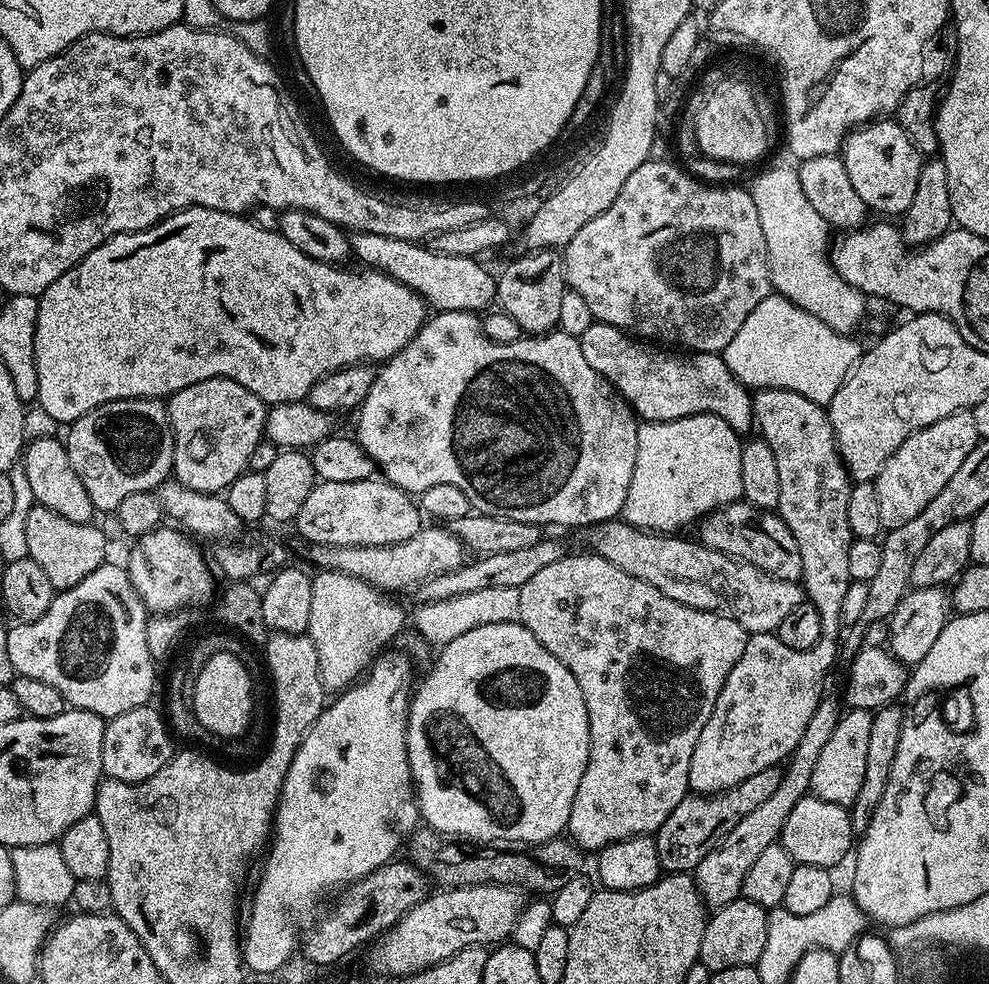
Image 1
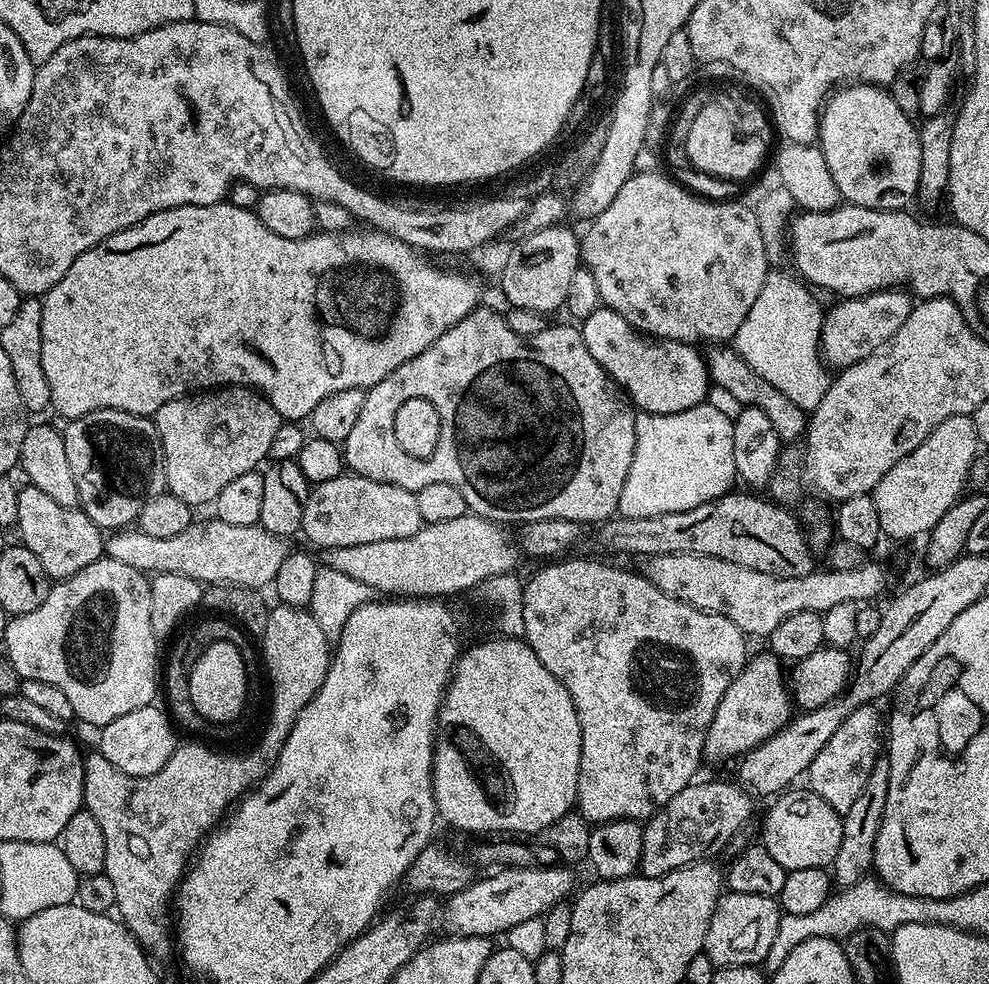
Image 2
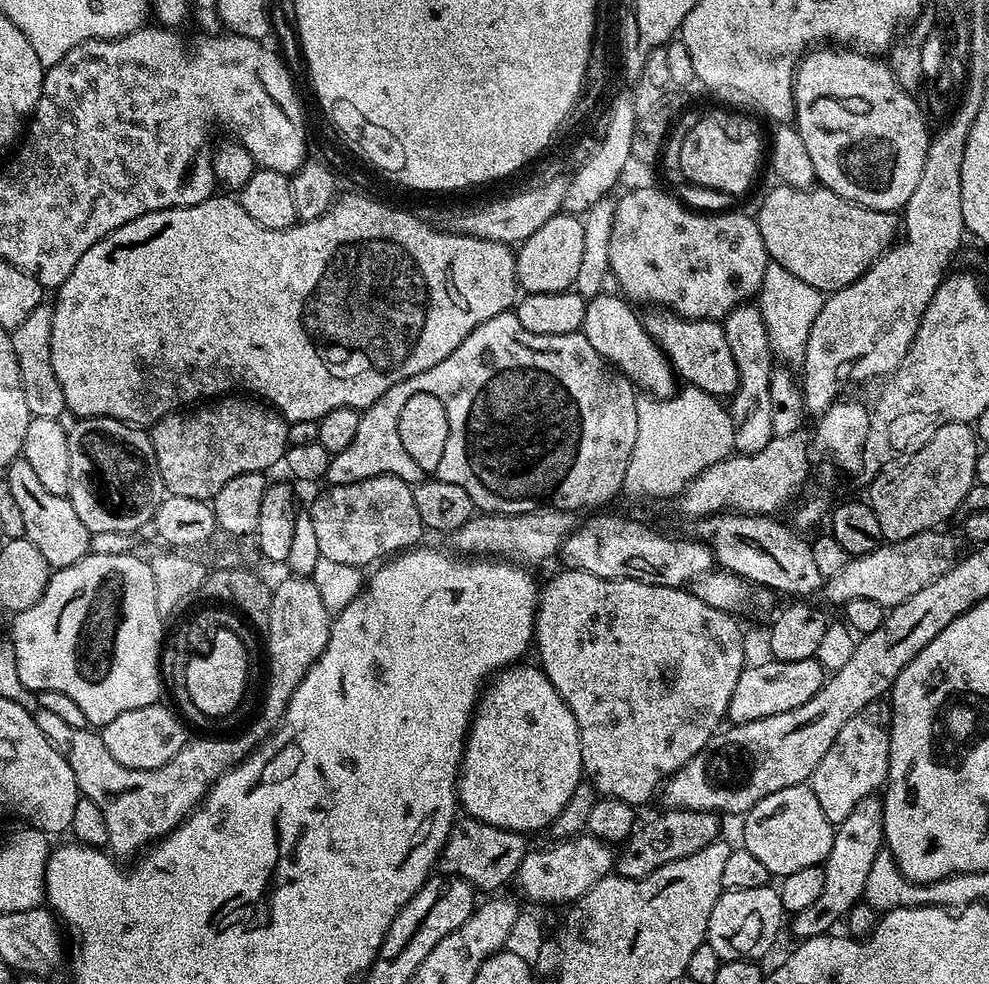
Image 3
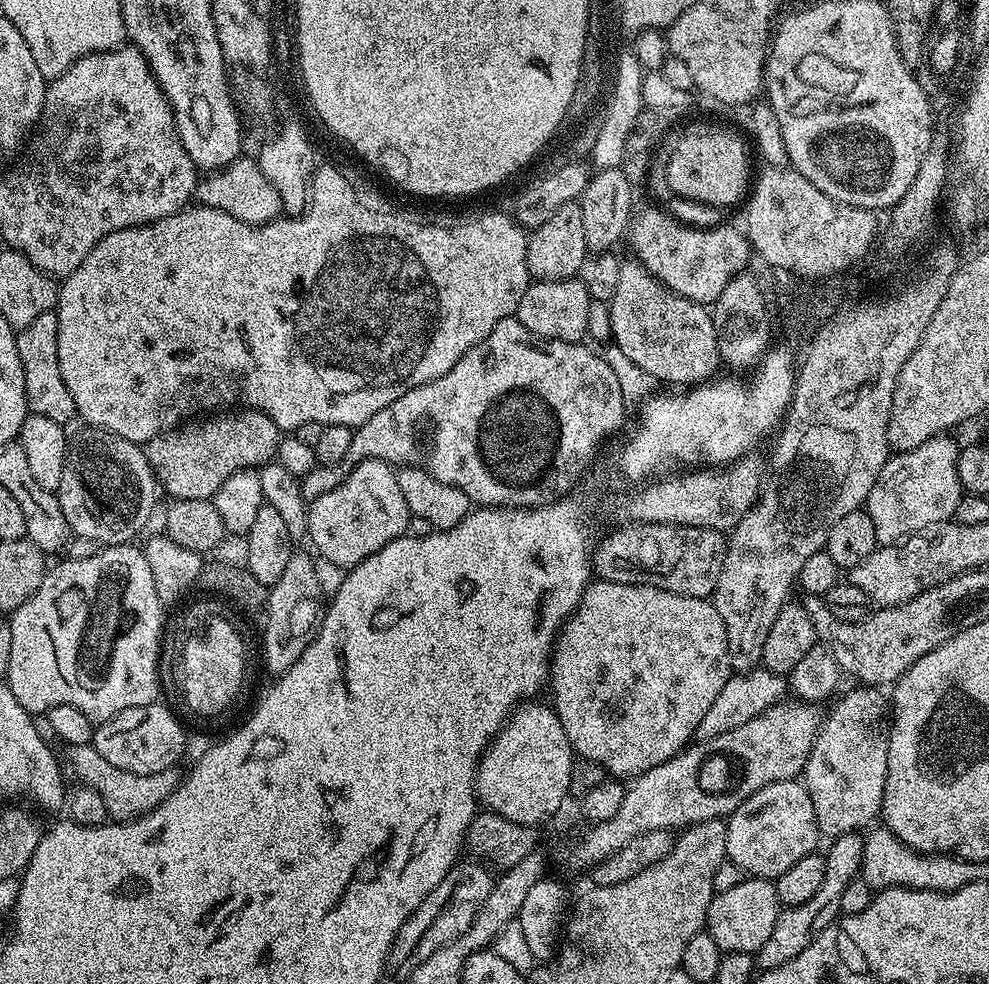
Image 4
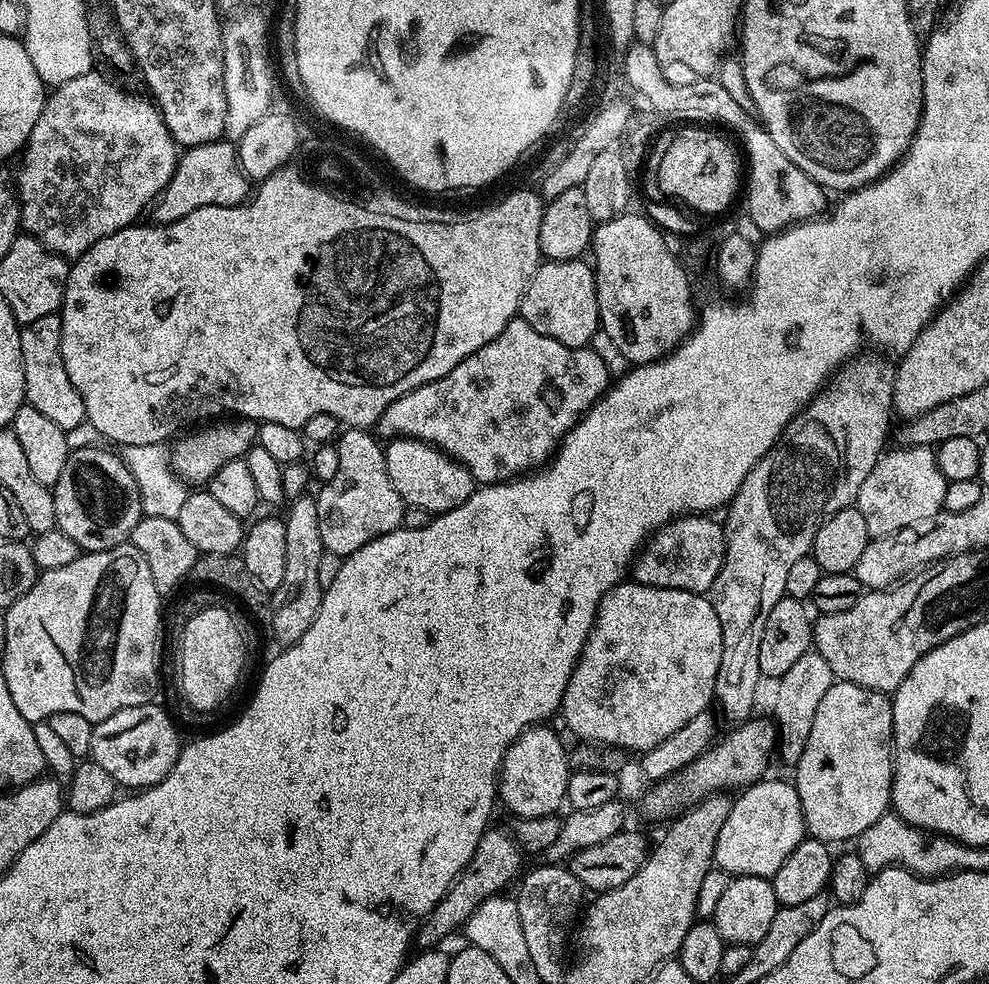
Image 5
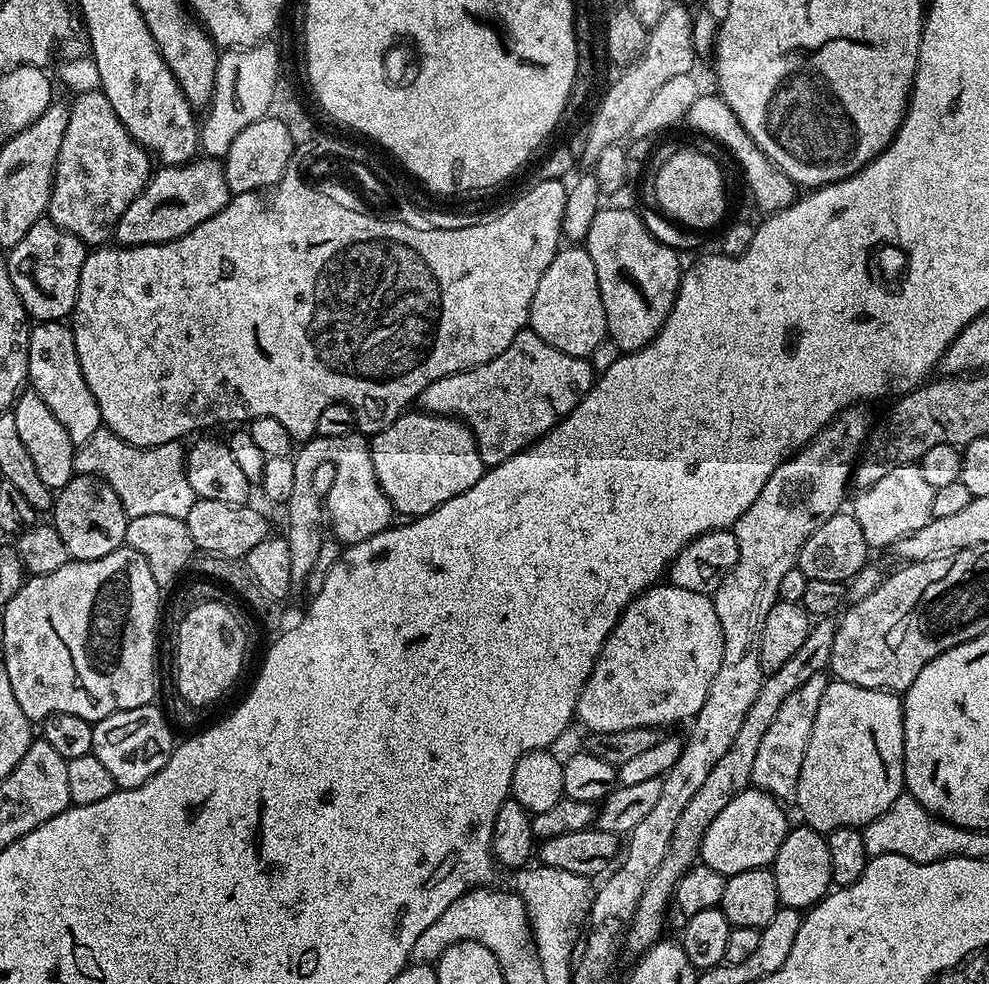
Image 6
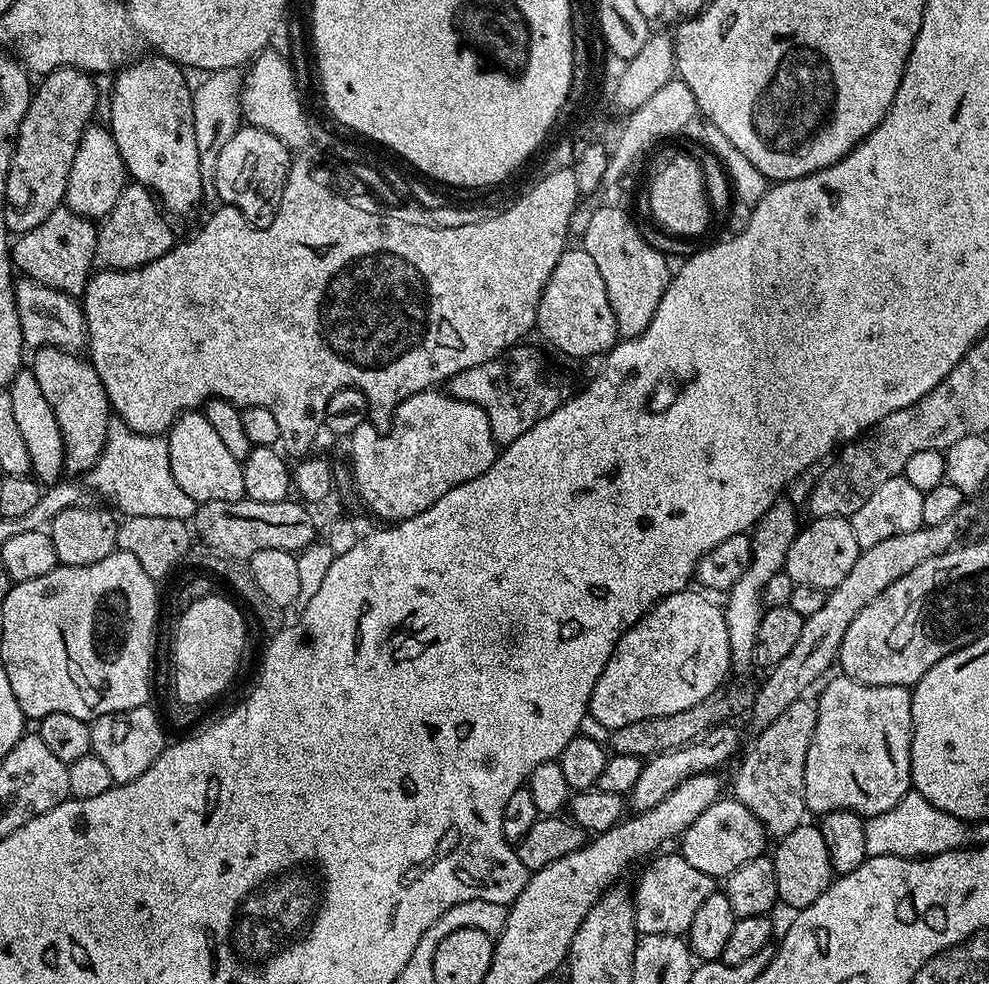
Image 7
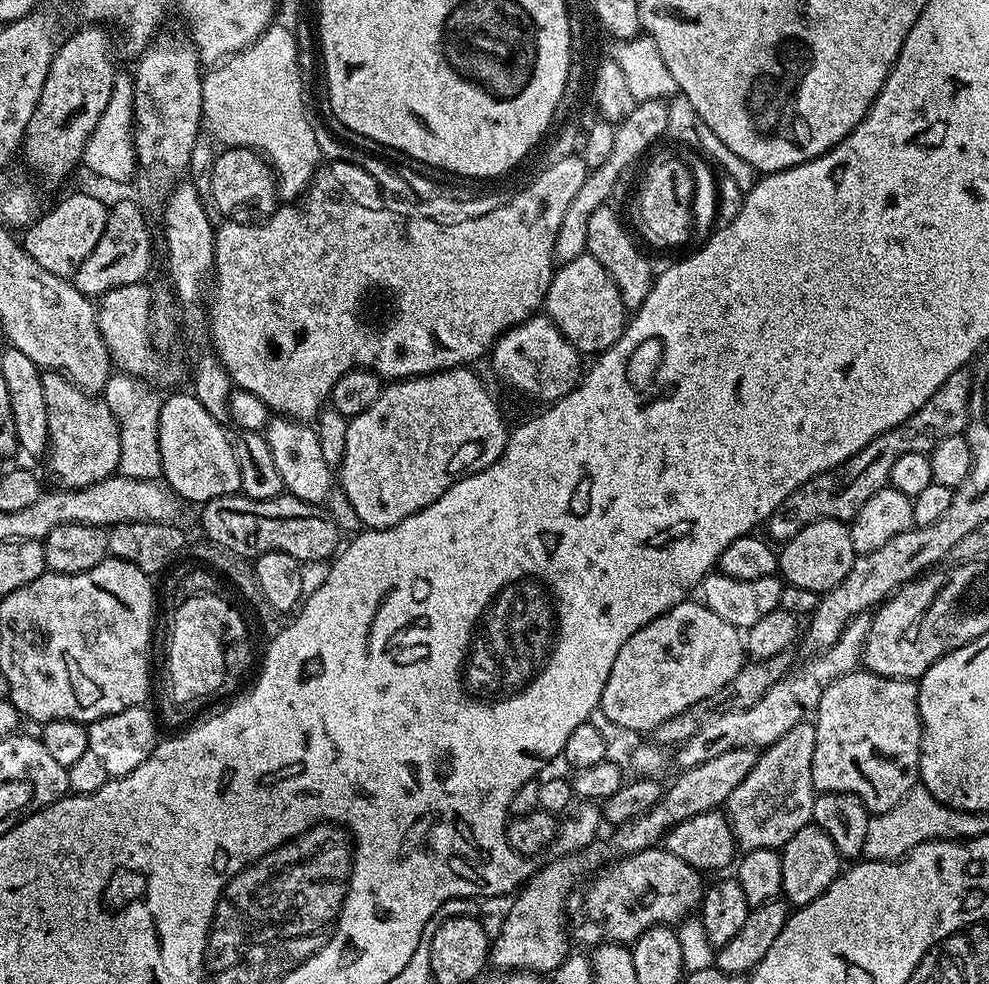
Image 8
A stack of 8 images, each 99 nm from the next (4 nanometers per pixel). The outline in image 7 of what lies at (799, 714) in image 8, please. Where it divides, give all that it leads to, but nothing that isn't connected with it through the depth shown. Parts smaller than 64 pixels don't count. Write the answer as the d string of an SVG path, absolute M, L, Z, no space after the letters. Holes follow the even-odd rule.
M725 722L717 724L709 732L704 733L699 740L693 744L682 746L678 750L663 752L657 756L651 757L641 767L638 774L638 782L634 782L630 793L630 808L633 813L645 812L650 810L650 806L658 806L666 794L670 794L679 784L688 776L697 776L703 772L716 772L720 767L741 749L740 732L731 723Z

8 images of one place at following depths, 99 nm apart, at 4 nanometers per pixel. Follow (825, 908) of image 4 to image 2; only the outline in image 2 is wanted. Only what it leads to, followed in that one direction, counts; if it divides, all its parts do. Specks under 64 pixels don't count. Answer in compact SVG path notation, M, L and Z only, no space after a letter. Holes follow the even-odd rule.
M881 758L874 762L870 778L866 778L866 786L862 786L862 791L850 805L850 810L842 814L842 846L838 846L838 854L830 865L830 875L837 889L854 886L854 882L869 875L874 858L874 842L878 838L878 830L882 826L886 810L886 794L890 794L890 762L887 758Z

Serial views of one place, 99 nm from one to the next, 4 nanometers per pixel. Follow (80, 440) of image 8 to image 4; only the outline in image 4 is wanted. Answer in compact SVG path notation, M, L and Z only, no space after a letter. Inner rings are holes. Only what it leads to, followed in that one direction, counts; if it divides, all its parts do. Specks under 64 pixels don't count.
M55 311L38 314L30 326L16 332L18 358L22 358L22 374L26 378L28 411L34 416L45 416L53 422L68 426L77 419L76 403L62 382L62 370L58 366L58 318Z

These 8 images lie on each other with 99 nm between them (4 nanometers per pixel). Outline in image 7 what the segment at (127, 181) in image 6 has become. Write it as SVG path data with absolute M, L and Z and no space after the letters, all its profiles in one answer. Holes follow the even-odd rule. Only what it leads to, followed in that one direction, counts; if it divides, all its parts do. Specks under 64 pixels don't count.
M90 126L82 134L78 142L78 150L74 154L74 162L70 166L70 174L66 182L64 204L74 214L85 216L93 222L108 216L122 194L129 174L124 168L122 154L118 154L118 146L114 142L111 131L107 127Z

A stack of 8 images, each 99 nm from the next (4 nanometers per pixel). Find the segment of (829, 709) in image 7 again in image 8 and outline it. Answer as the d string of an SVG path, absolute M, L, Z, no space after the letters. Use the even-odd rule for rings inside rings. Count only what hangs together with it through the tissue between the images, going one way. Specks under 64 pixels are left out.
M857 670L830 682L814 713L816 737L812 777L817 793L854 794L869 813L890 810L907 794L920 775L920 711L918 684L914 680L886 678L867 670Z

